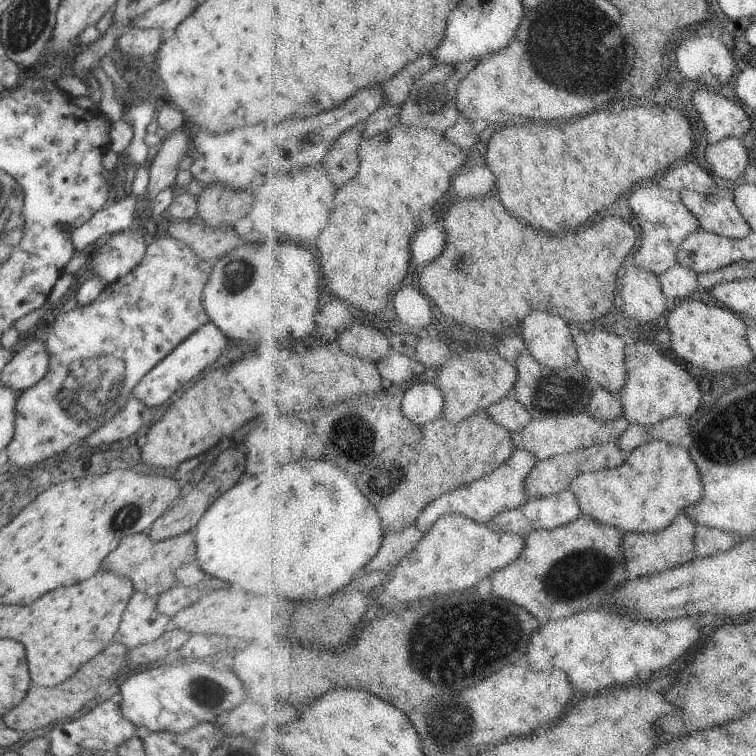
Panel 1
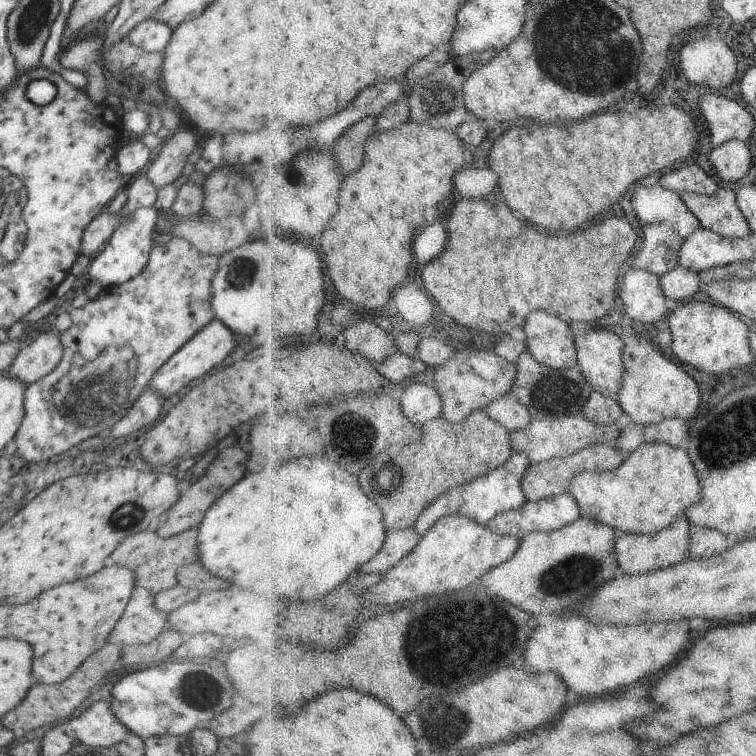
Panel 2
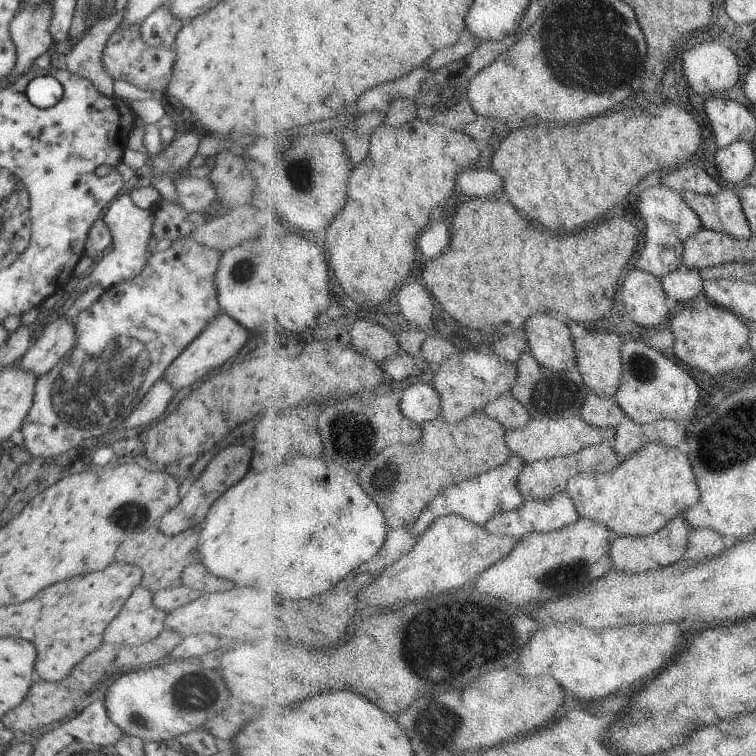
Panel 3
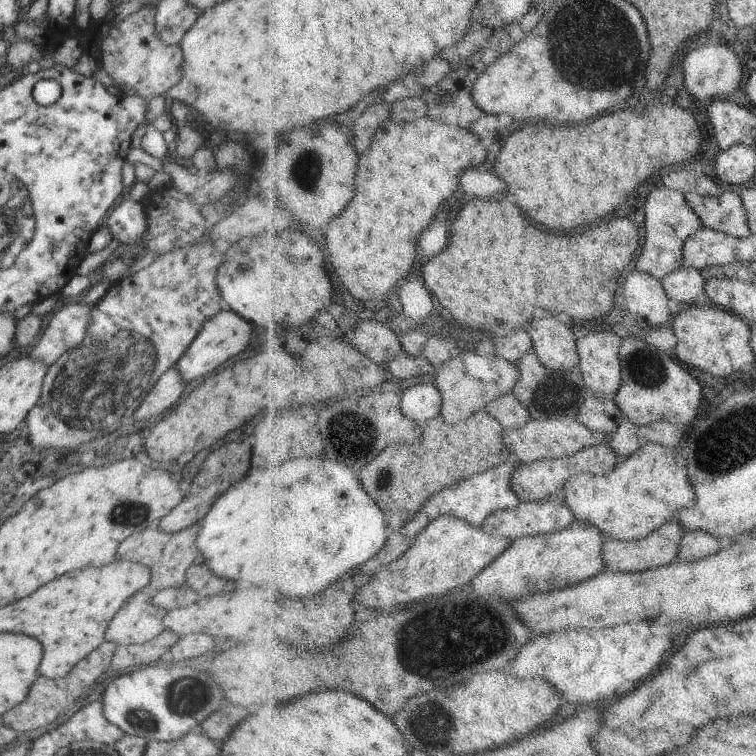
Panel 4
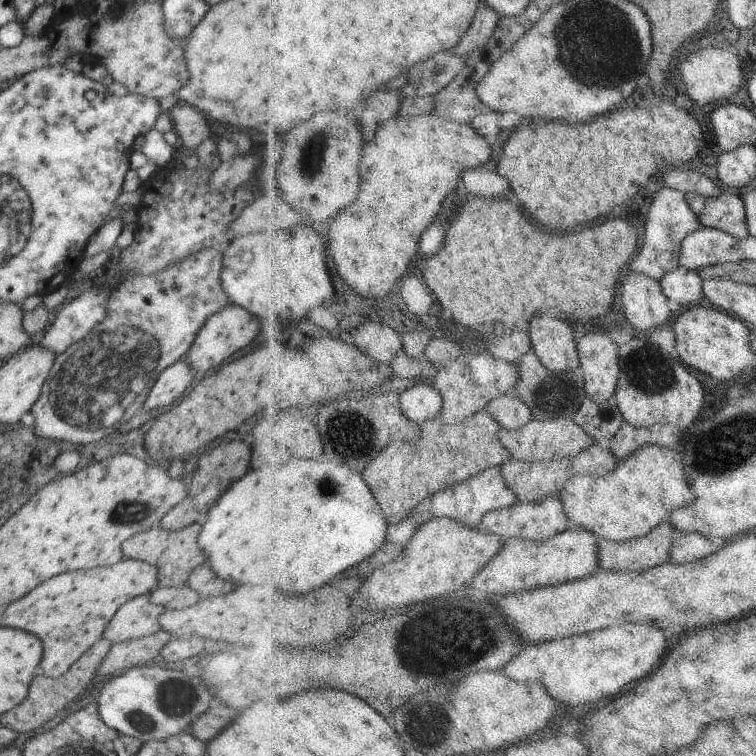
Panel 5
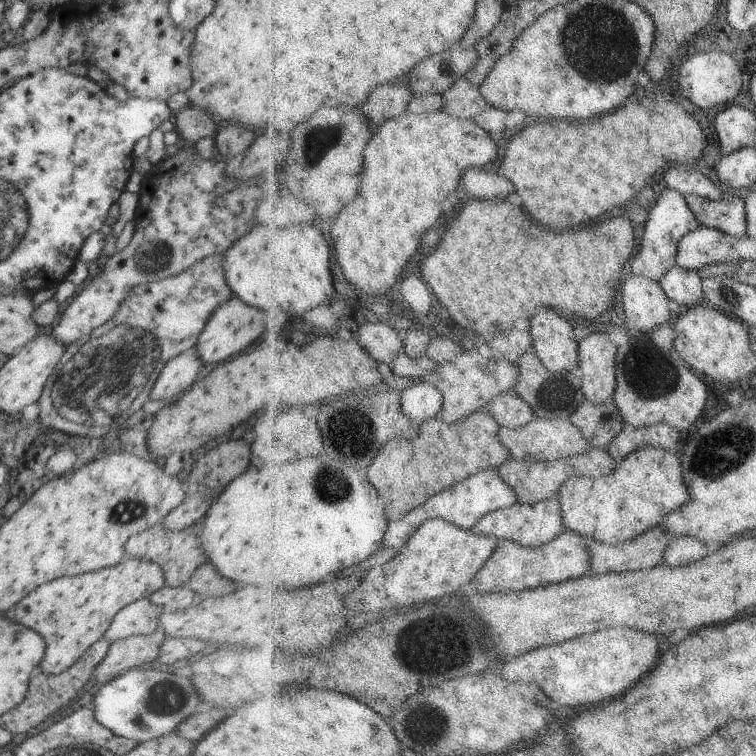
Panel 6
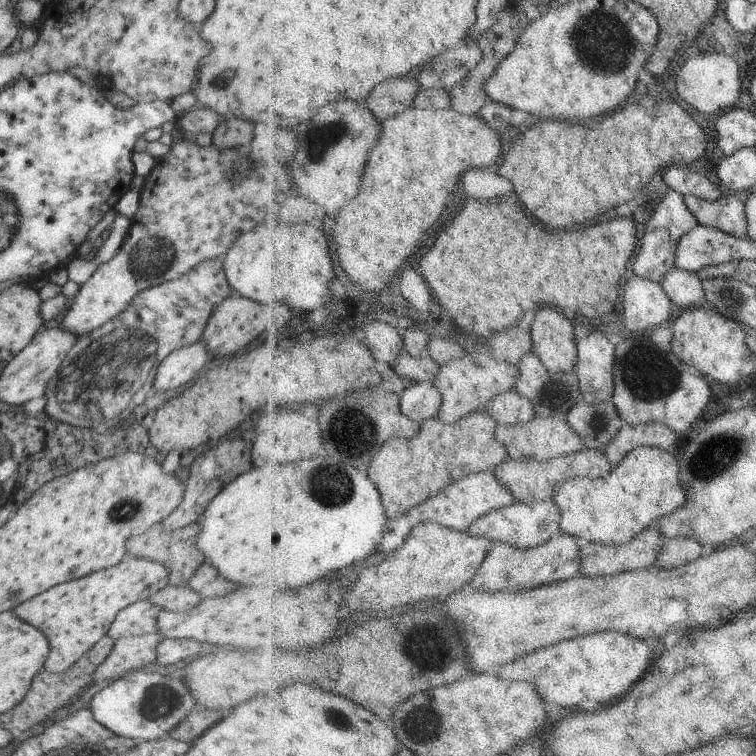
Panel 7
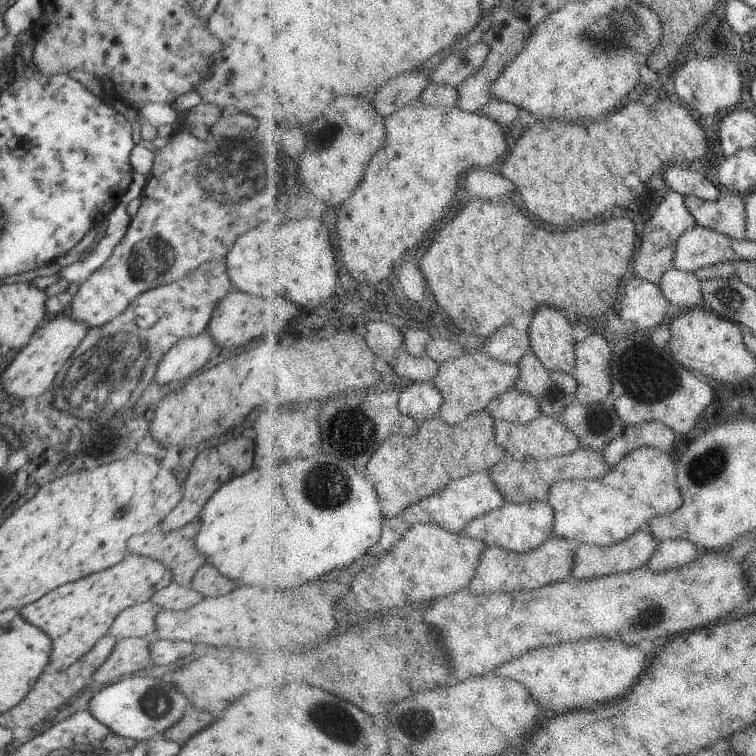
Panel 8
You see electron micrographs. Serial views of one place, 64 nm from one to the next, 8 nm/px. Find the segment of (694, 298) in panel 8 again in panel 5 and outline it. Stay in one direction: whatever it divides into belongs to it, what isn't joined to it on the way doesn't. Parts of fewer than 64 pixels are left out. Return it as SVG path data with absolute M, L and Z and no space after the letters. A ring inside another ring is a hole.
M681 266L663 280L663 285L666 294L683 306L705 298L705 278L702 278L701 271Z

